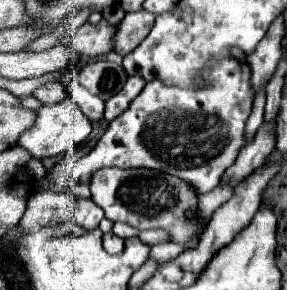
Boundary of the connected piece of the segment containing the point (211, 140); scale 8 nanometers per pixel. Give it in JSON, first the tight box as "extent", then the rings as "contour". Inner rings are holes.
{"extent":[73,60,251,194],"contour":[[[219,60],[219,64],[215,64],[215,78],[211,72],[211,84],[207,90],[165,86],[159,84],[159,80],[147,82],[129,108],[109,122],[109,128],[97,146],[73,164],[73,178],[79,180],[81,176],[87,176],[105,166],[153,168],[185,180],[191,184],[191,188],[195,188],[195,194],[211,192],[219,184],[221,174],[235,162],[241,148],[245,146],[245,122],[251,114],[251,106],[251,70],[247,68],[247,62],[241,60]]]}

